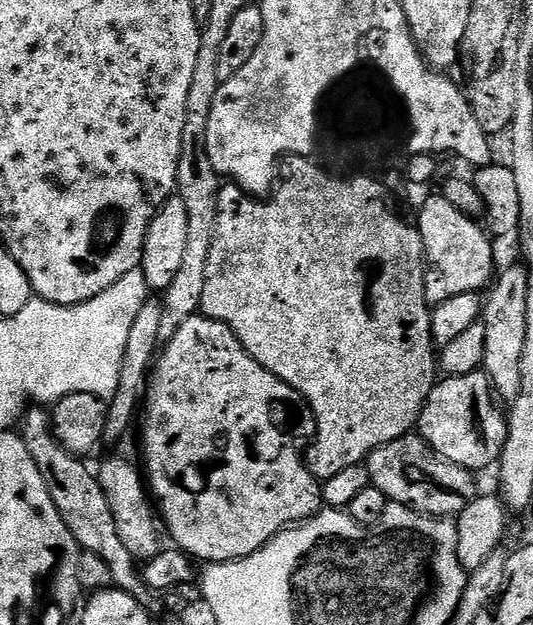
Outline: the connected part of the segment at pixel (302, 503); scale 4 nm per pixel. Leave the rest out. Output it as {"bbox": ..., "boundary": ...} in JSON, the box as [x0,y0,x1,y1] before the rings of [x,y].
{"bbox":[141,313,320,565],"boundary":[[[202,313],[187,316],[176,330],[170,334],[165,346],[158,352],[157,358],[150,368],[149,378],[145,383],[145,402],[142,404],[141,411],[142,415],[144,411],[143,455],[147,458],[146,486],[157,504],[162,526],[165,531],[165,526],[167,526],[167,531],[171,534],[172,541],[175,542],[172,544],[192,560],[204,559],[202,562],[207,565],[212,563],[234,563],[237,559],[244,559],[255,551],[260,551],[280,531],[302,523],[304,519],[311,518],[320,510],[320,484],[305,466],[305,459],[299,456],[301,447],[303,445],[305,447],[306,443],[311,438],[314,438],[318,431],[315,415],[310,406],[301,402],[301,396],[292,387],[285,381],[281,381],[273,373],[266,371],[243,348],[241,341],[229,329],[229,325],[225,325],[216,319],[209,319]]]}

